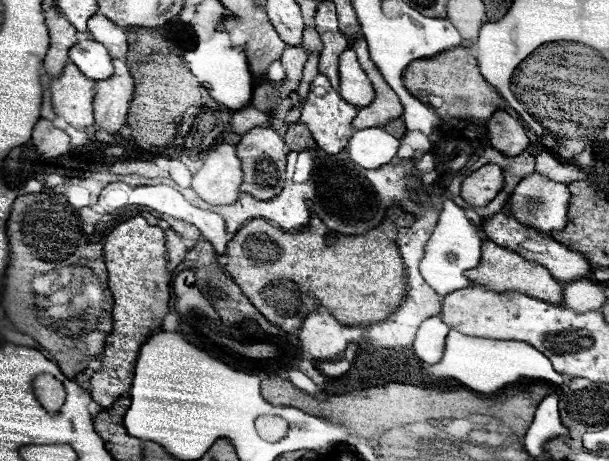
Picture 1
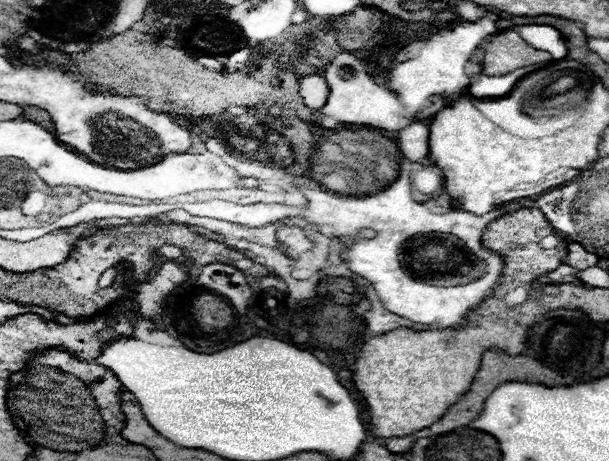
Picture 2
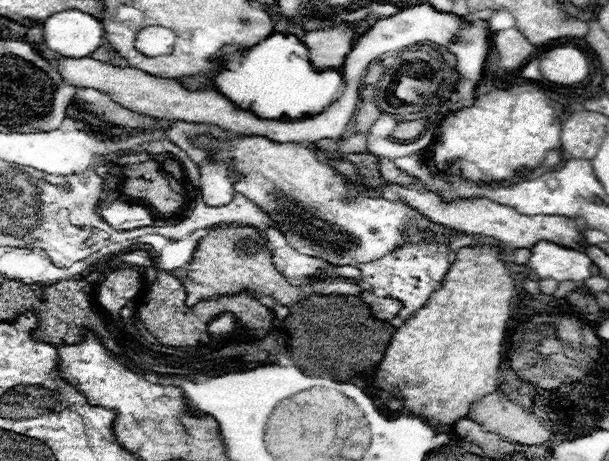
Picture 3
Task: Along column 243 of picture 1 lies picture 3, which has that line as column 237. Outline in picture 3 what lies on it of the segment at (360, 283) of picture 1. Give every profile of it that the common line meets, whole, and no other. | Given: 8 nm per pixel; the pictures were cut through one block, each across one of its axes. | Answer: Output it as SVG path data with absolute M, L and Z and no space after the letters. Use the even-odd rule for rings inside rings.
M222 226L222 228L210 230L200 240L200 246L196 246L196 250L194 250L194 258L184 276L184 286L188 292L188 296L186 296L188 306L194 306L204 298L212 298L212 296L220 296L220 294L236 294L240 290L248 290L252 294L270 296L284 306L292 306L294 302L304 300L308 294L360 296L364 302L370 304L372 312L380 320L392 320L402 310L402 302L398 302L396 298L380 298L372 290L364 290L360 284L350 282L346 278L338 278L338 276L322 274L312 284L302 284L302 286L288 284L288 280L276 270L276 266L272 262L272 254L266 248L266 240L260 236L260 232L256 228L246 228L246 226Z

